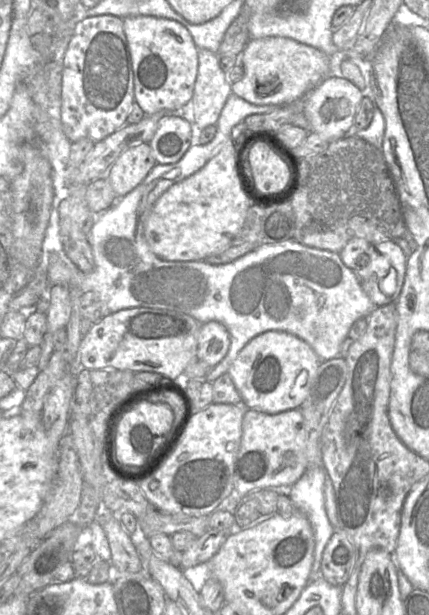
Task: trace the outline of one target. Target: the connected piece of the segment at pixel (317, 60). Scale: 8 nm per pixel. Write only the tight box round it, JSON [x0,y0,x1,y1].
[232,37,331,106]

